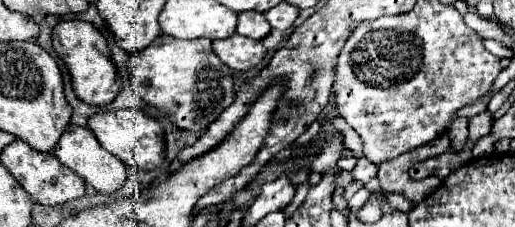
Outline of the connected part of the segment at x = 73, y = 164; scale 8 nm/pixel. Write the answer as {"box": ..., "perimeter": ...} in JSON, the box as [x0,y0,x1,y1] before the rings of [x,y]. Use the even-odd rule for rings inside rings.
{"box":[54,124,126,194],"perimeter":[[[70,124],[66,128],[66,132],[62,134],[58,146],[54,148],[54,156],[64,166],[68,166],[72,172],[76,172],[86,184],[90,184],[98,194],[112,194],[112,192],[120,190],[122,184],[124,184],[124,178],[126,178],[124,170],[126,170],[126,166],[116,156],[112,156],[108,150],[102,148],[88,128]]]}

